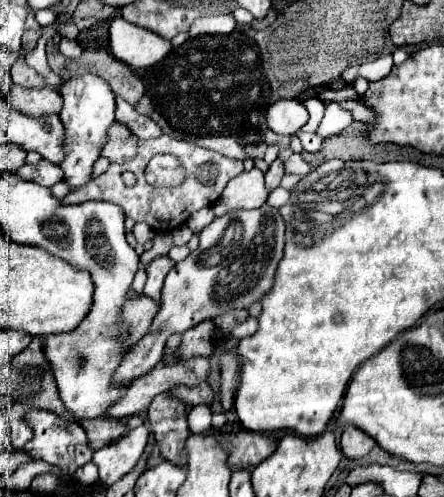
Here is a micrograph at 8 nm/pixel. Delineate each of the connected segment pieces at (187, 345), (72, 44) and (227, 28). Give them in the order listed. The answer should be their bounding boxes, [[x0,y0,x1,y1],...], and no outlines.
[[171,320,215,360],[59,38,81,59],[189,14,235,36]]

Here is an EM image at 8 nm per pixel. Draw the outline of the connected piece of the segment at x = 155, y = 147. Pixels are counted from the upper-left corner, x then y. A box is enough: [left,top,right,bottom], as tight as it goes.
[61,134,243,232]

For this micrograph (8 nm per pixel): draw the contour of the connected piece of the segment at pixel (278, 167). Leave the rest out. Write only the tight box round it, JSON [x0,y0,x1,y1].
[265,158,283,190]

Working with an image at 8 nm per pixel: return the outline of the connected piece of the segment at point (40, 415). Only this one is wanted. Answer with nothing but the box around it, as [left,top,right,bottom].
[23,408,93,476]

